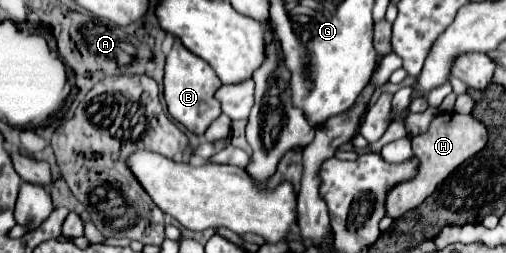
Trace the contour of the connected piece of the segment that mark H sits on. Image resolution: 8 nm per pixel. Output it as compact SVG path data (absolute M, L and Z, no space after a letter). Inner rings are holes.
M457 112L437 114L435 120L431 122L429 130L411 140L413 154L421 160L421 166L419 166L419 172L413 180L401 182L389 192L387 216L397 220L405 212L421 206L455 168L459 168L465 160L469 160L471 156L481 152L487 146L487 140L489 140L489 136L487 136L485 124L481 120L475 120L473 114L457 114Z

